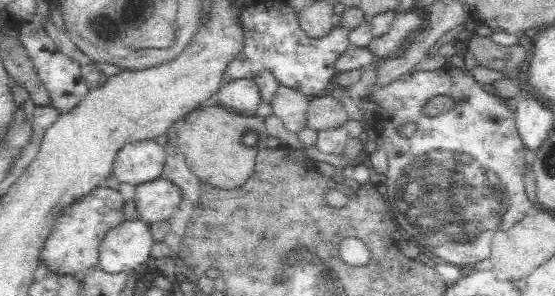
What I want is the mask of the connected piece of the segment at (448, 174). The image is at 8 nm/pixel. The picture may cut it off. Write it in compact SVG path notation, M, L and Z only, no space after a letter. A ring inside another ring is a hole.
M444 65L443 67L439 68L438 70L435 69L435 71L426 71L426 70L418 70L418 72L411 72L409 71L406 74L400 74L398 78L394 78L392 82L386 82L386 83L380 83L376 82L375 84L372 84L372 86L368 86L368 89L364 92L364 97L366 101L368 101L369 105L371 105L372 108L375 110L375 126L374 130L377 132L378 137L382 137L382 148L385 150L387 153L387 159L389 162L389 167L388 167L388 172L386 172L386 177L387 177L387 192L385 194L387 202L390 204L392 214L394 219L398 222L399 225L399 232L401 235L401 238L404 238L404 240L410 242L413 241L418 244L422 244L424 242L424 246L428 246L428 253L431 254L436 254L438 258L442 258L442 260L446 260L446 262L450 262L450 264L460 264L460 266L466 266L466 264L474 264L474 262L480 262L482 260L488 259L492 255L492 237L493 234L496 234L496 231L498 230L510 230L516 222L518 222L521 218L524 218L526 214L529 212L535 210L534 204L530 202L528 197L526 197L526 192L525 192L525 173L527 172L527 167L526 163L524 160L525 154L524 150L526 149L524 143L522 143L522 139L520 139L520 132L518 131L518 126L516 125L516 116L515 112L510 110L505 102L505 99L502 97L499 97L498 95L492 95L486 92L484 88L482 88L482 85L480 82L476 81L474 79L474 76L472 75L472 71L466 69L466 72L464 70L461 70L460 68L457 68L454 65ZM430 98L435 98L437 99L447 99L447 100L452 100L454 101L454 108L450 110L450 112L442 112L442 114L438 114L438 116L426 116L426 114L422 114L422 108L424 108L424 104L430 100ZM409 123L414 123L414 125L418 125L419 132L416 133L416 136L412 136L412 138L401 138L399 136L398 128L405 126L406 124Z

